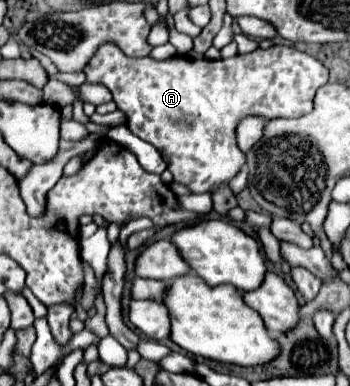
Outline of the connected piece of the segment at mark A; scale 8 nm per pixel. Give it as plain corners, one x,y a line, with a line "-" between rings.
108,41
96,49
94,57
84,67
84,75
86,83
102,83
112,93
114,103
128,117
128,129
136,137
152,143
168,163
168,171
174,175
174,181
188,185
192,193
206,193
228,183
246,163
244,153
236,145
236,127
244,117
258,115
266,121
278,117
302,117
312,111
316,91
328,83
328,69
318,59
282,45
216,61
186,59
182,55
158,61
152,57
128,57
116,43

